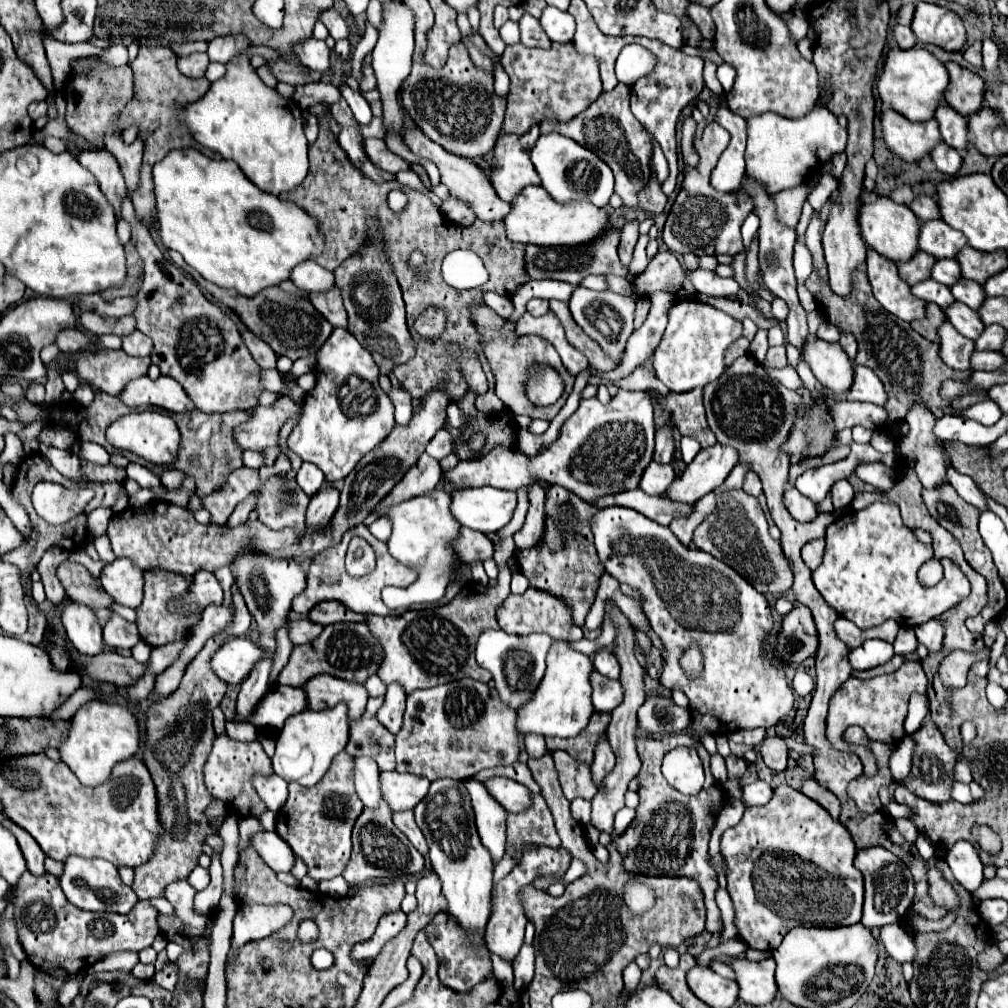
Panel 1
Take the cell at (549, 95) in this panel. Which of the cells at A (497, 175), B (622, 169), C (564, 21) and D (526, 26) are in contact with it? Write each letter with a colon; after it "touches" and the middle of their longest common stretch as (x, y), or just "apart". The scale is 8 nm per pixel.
A: touches (519, 134)
B: touches (574, 116)
C: touches (562, 43)
D: touches (536, 47)

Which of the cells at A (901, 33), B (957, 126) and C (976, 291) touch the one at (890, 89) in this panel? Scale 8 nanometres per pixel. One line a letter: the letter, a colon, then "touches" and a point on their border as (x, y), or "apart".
A: touches (906, 49)
B: touches (937, 109)
C: apart

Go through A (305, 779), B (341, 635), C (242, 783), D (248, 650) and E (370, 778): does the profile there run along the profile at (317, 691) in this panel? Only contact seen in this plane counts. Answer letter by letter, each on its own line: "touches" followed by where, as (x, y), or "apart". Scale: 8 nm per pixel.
A: touches (331, 707)
B: touches (333, 676)
C: apart
D: apart
E: apart

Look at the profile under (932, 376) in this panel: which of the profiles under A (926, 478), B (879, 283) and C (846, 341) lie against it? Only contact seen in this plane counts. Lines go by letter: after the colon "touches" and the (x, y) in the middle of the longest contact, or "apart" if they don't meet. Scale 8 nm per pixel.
A: touches (925, 404)
B: touches (879, 302)
C: touches (855, 340)

